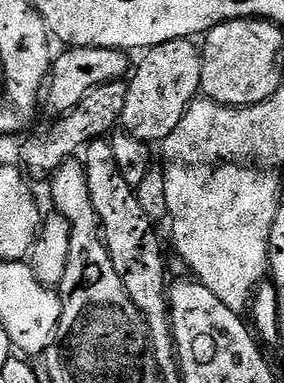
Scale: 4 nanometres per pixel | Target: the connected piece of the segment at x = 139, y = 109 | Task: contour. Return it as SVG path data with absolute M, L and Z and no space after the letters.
M193 40L169 41L158 45L145 54L142 66L134 73L134 82L129 82L128 96L126 98L125 116L130 119L134 128L133 136L142 143L162 141L165 137L173 138L178 132L178 125L184 119L188 107L199 96L198 88L202 85L202 57Z

